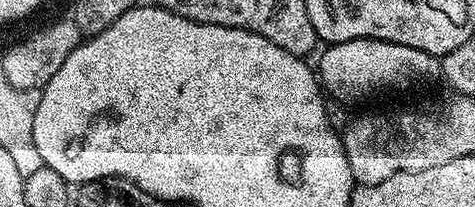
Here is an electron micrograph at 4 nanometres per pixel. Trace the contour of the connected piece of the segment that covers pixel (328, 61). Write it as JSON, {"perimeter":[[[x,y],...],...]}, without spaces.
{"perimeter":[[[350,40],[324,49],[319,68],[317,64],[317,76],[322,87],[339,100],[363,100],[374,92],[383,92],[391,87],[403,92],[418,80],[438,77],[441,72],[441,64],[436,57],[423,50],[413,50],[413,46],[401,46],[384,40]]]}

